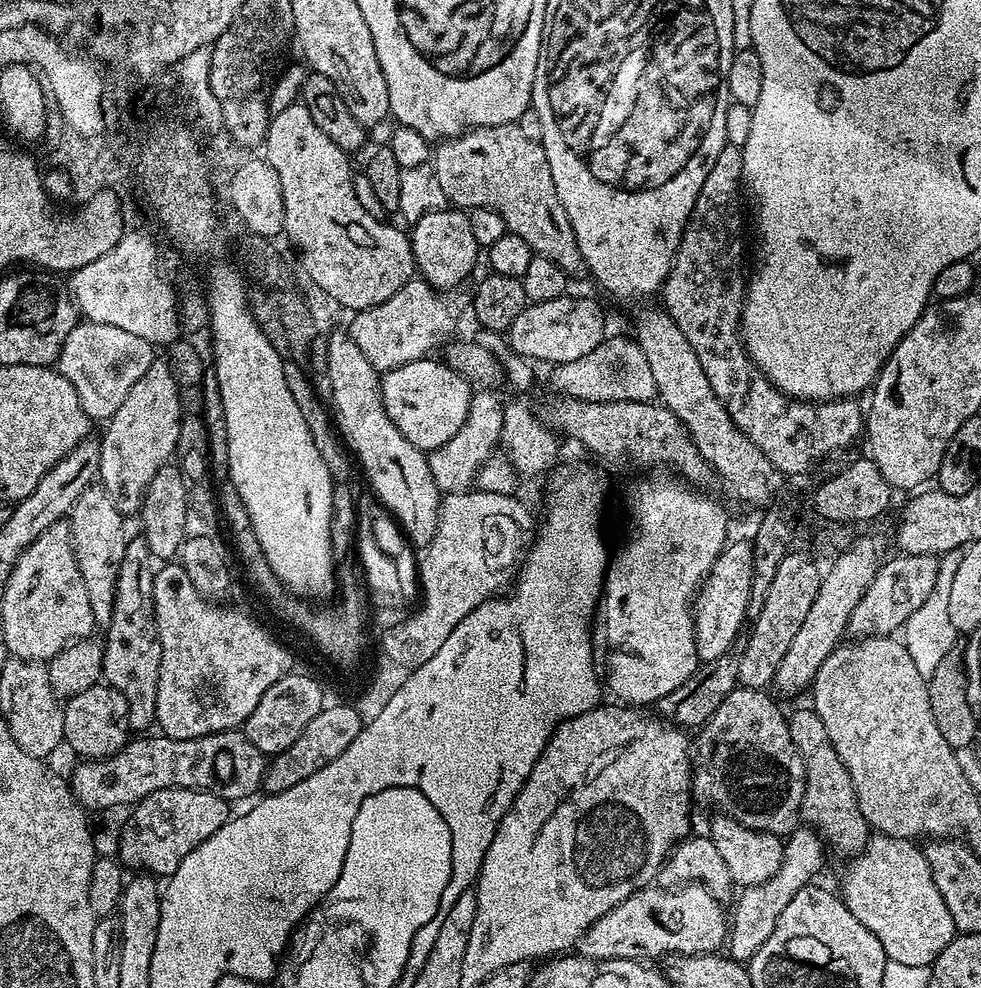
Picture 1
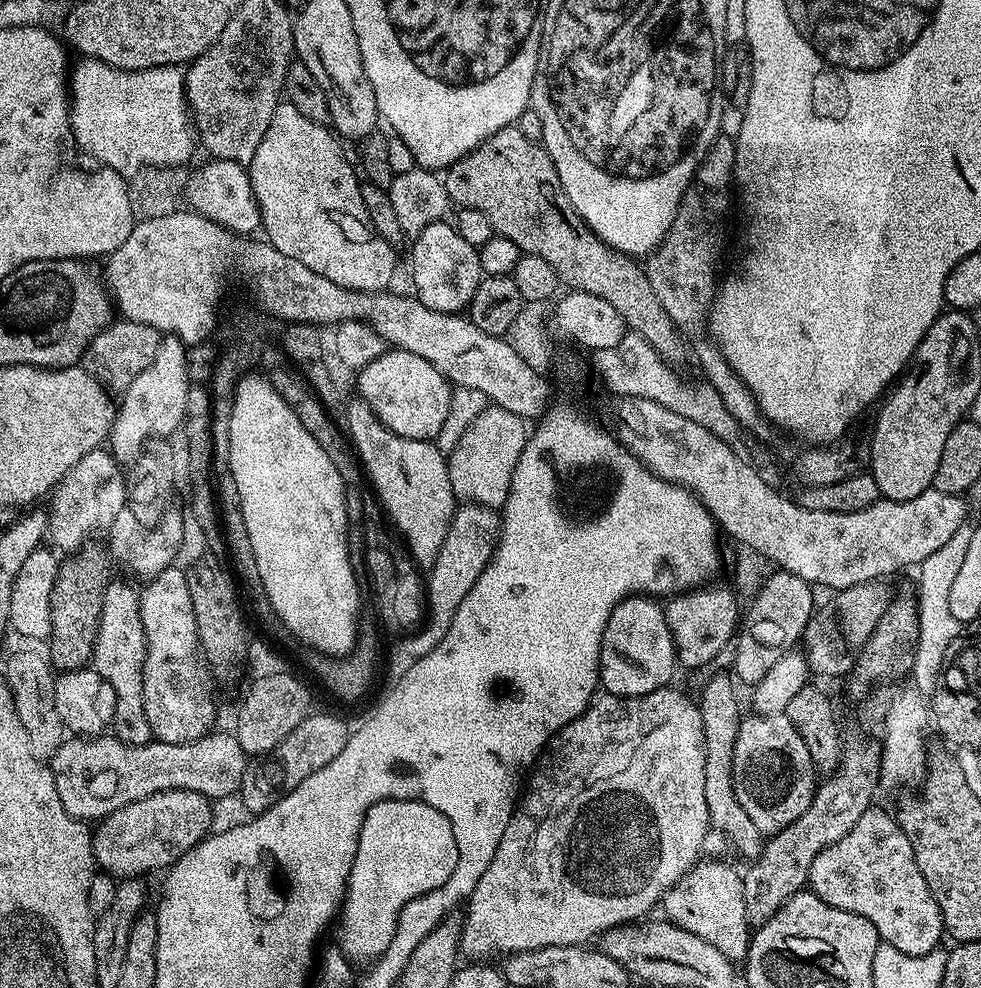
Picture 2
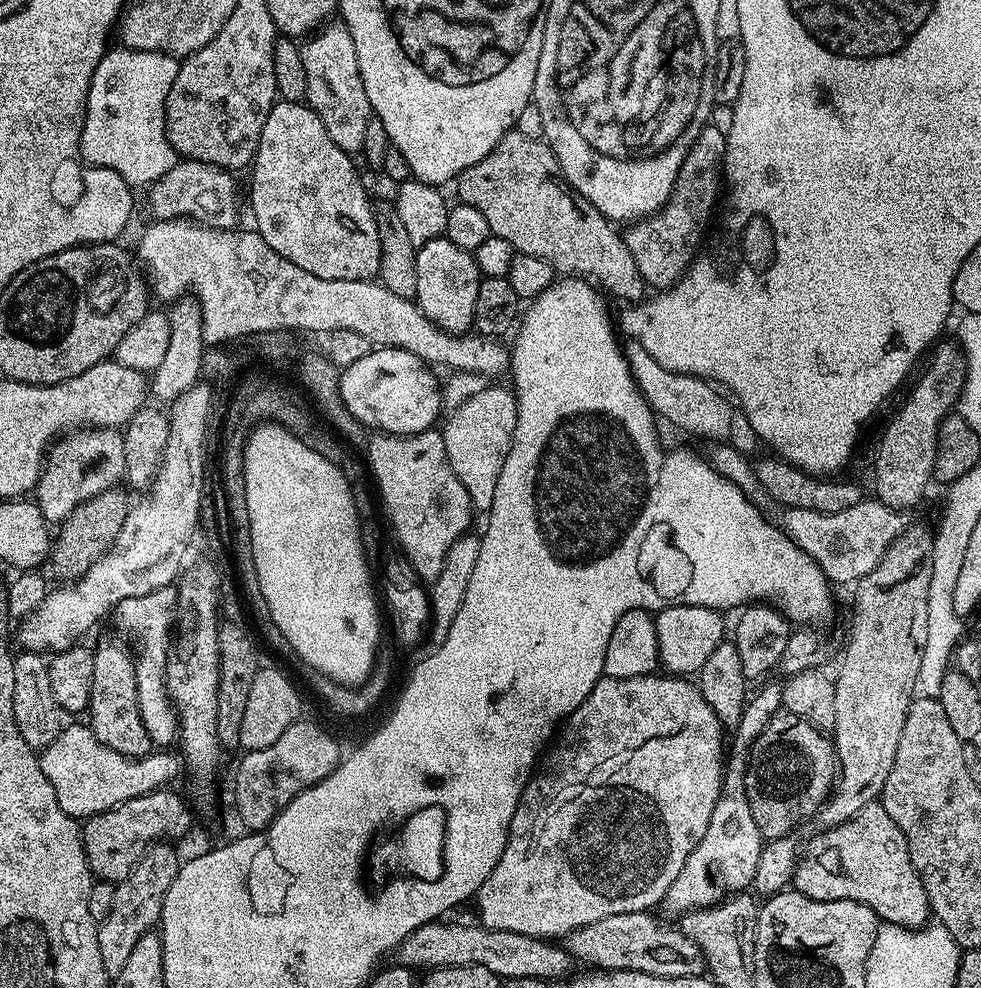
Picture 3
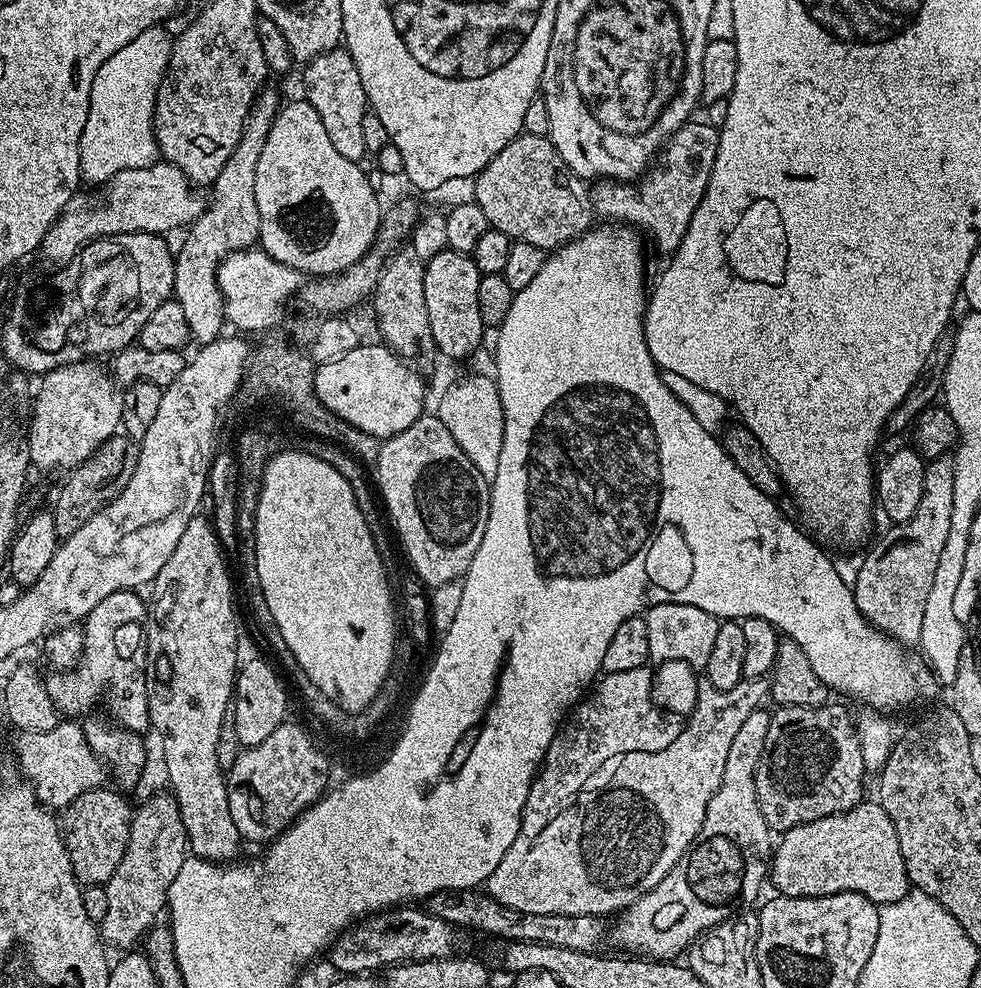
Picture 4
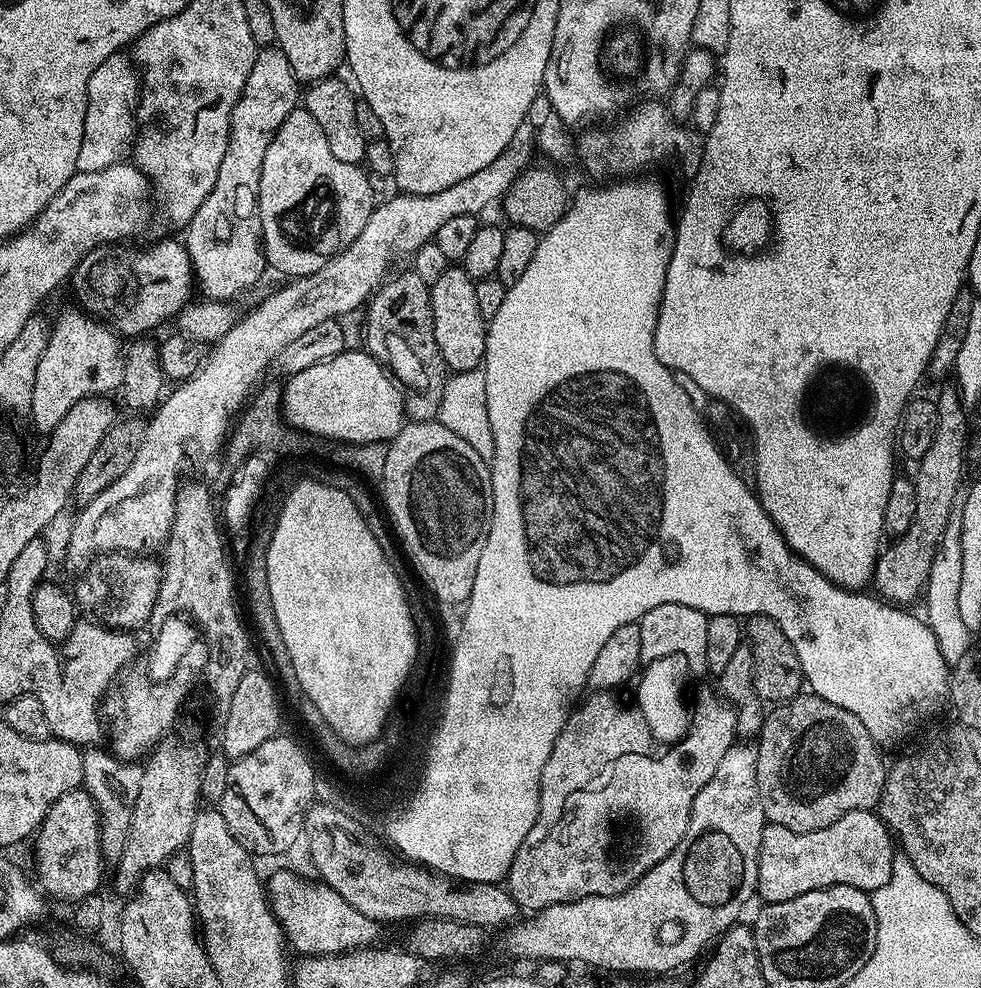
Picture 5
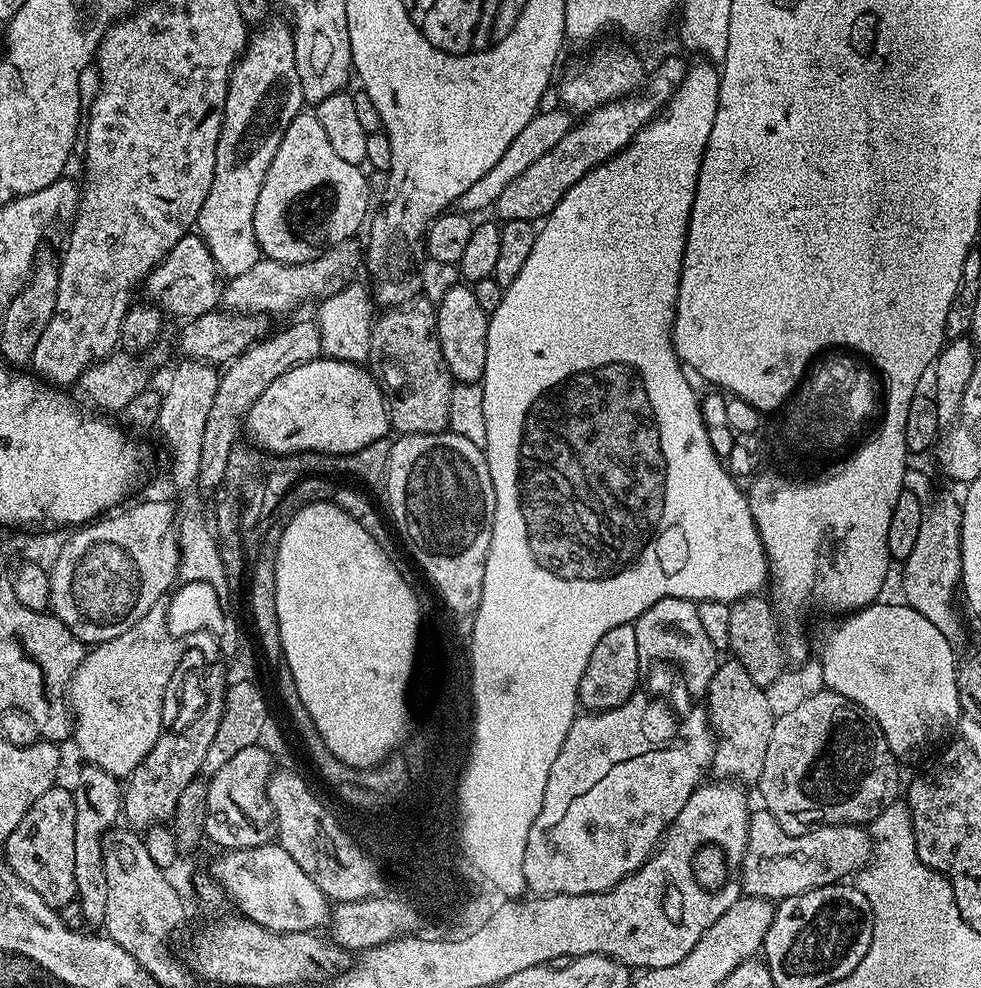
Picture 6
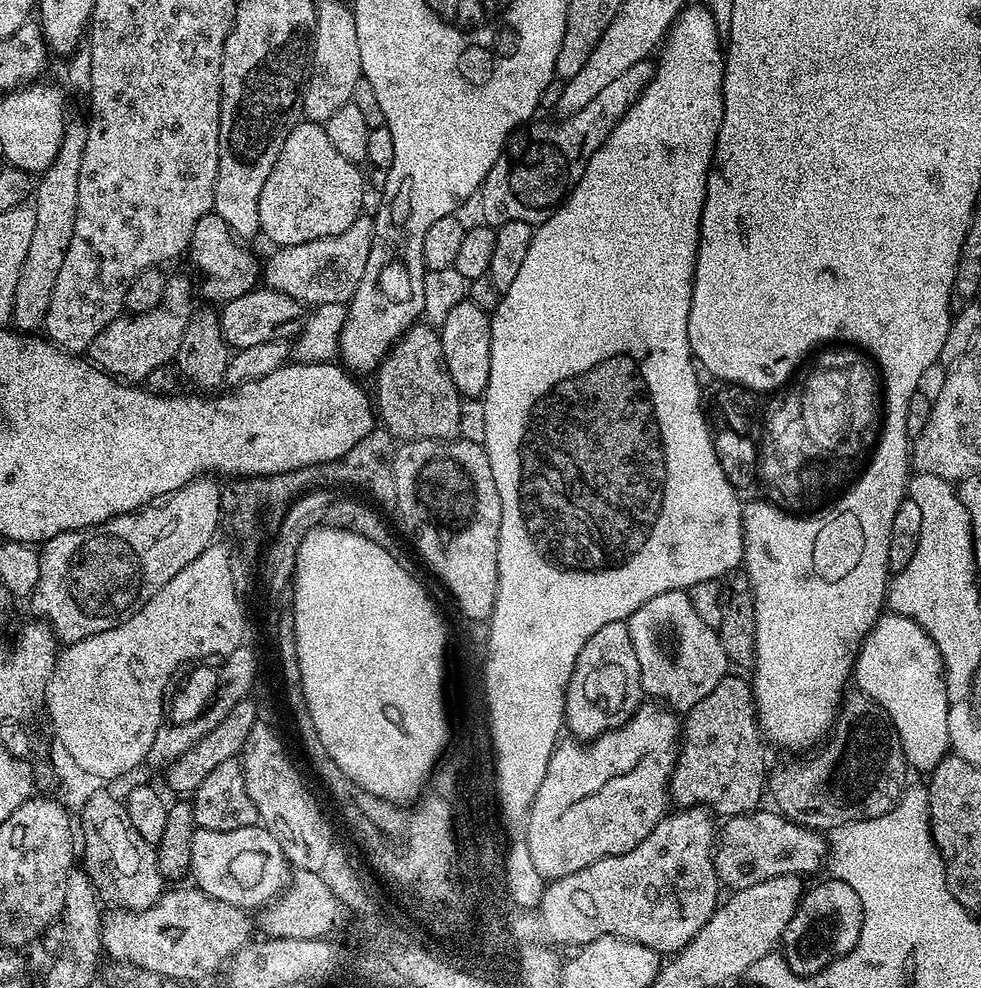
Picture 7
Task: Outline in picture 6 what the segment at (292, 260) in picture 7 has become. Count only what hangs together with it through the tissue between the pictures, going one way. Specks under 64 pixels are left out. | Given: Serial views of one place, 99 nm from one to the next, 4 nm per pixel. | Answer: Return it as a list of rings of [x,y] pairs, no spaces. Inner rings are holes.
[[[345,242],[320,253],[318,258],[301,264],[287,264],[262,258],[246,270],[246,274],[231,277],[222,290],[222,304],[230,312],[259,312],[273,314],[284,312],[303,300],[319,301],[333,295],[353,283],[356,267],[361,267],[362,252],[355,248],[355,243]]]

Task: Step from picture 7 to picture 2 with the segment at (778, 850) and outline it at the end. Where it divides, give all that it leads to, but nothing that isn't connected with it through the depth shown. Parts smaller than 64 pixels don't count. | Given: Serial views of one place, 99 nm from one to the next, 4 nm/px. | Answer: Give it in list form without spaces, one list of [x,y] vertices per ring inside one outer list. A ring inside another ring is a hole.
[[[879,806],[868,808],[866,814],[858,818],[854,830],[846,834],[846,838],[838,838],[834,846],[826,846],[826,850],[822,850],[818,858],[814,858],[814,866],[810,866],[807,887],[818,898],[822,898],[822,902],[838,910],[846,910],[850,914],[866,918],[880,935],[881,941],[894,946],[894,950],[902,954],[921,956],[937,951],[941,947],[940,936],[945,935],[945,930],[940,907],[938,902],[934,902],[930,886],[926,886],[926,878],[922,878],[922,870],[918,870],[910,838],[906,838],[891,811],[883,812]]]

